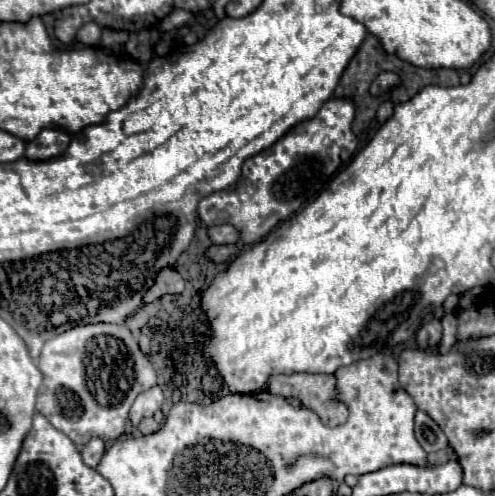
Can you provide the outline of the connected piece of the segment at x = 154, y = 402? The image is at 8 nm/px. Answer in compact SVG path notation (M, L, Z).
M153 385L151 389L143 391L135 399L135 405L131 407L131 423L137 425L145 415L153 415L155 411L159 411L161 403L163 403L163 391L159 385Z

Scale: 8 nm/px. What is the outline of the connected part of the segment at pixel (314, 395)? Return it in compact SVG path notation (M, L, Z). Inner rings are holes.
M293 373L293 375L271 375L267 391L281 397L297 397L307 409L315 411L319 419L329 425L341 425L347 421L347 407L337 401L335 377L319 373Z

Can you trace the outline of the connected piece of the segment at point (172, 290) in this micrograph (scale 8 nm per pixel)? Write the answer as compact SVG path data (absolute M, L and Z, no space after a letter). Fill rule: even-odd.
M165 267L157 273L155 283L149 287L149 291L145 293L139 307L145 307L153 301L159 301L165 295L179 295L179 293L183 293L183 289L185 289L185 281L179 275L179 271L173 269L173 267Z

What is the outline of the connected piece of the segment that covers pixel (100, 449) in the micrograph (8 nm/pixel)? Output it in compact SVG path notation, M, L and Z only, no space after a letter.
M91 439L83 449L81 449L81 455L83 455L83 461L89 465L89 467L97 467L101 457L105 453L105 443L101 439Z

